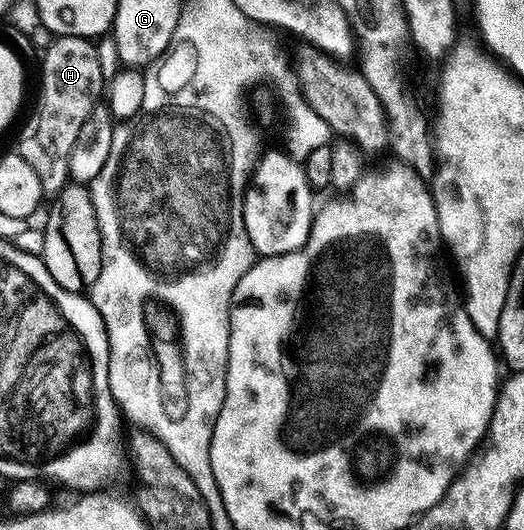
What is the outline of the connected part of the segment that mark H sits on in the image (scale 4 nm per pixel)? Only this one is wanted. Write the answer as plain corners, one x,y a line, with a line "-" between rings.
59,35
52,40
54,43
50,45
49,52
45,55
45,60
41,63
41,100
37,103
37,112
30,117
25,123
25,128
21,131
21,140
18,141
16,150
23,157
23,161
27,161
27,165
31,165
31,169
35,169
35,177
39,177
39,185
42,192
46,196
55,197
70,182
69,162
71,161
72,149
75,148
75,141
78,140
79,131
83,128
83,123
92,115
92,109
99,103
103,95
103,83
101,87
101,63
97,60
97,47
92,38
83,36
65,36

